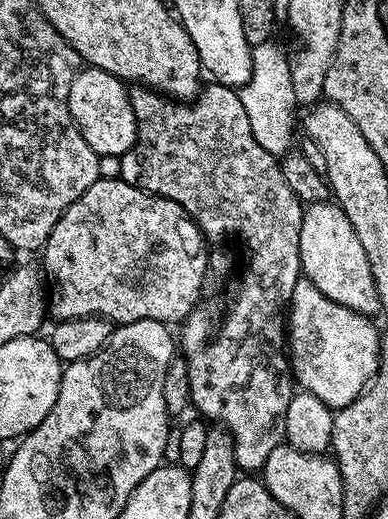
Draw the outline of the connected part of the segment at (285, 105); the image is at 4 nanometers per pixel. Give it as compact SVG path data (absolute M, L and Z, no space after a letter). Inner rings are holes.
M270 40L263 44L255 44L253 48L253 71L251 80L240 87L239 93L245 99L247 120L251 120L251 132L267 152L275 156L289 153L293 142L293 108L295 102L292 94L291 58L284 50Z

